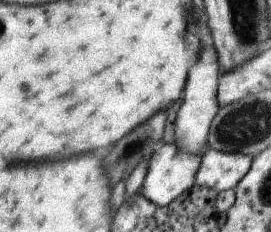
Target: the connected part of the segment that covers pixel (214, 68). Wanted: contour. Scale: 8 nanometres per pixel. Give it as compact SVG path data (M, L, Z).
M203 48L203 58L199 58L199 66L191 70L191 82L187 82L187 90L183 92L183 98L179 107L173 110L175 120L172 123L172 135L170 141L177 150L189 152L189 154L203 154L201 149L207 146L209 126L217 113L217 84L221 68L217 62L215 48Z

